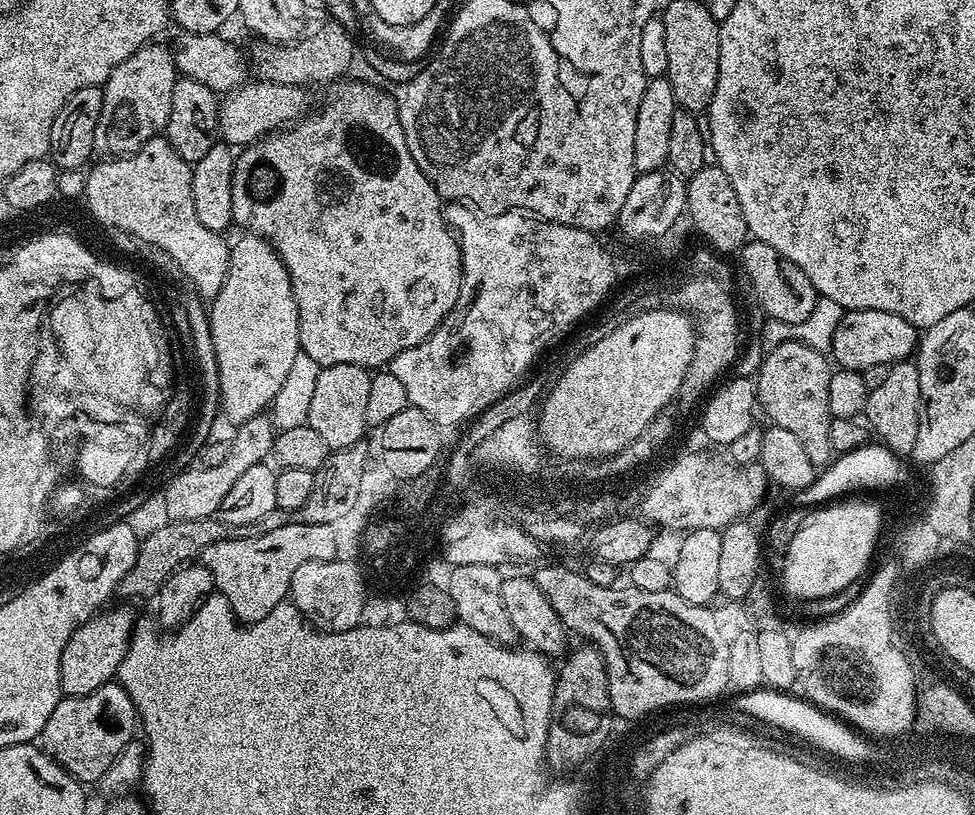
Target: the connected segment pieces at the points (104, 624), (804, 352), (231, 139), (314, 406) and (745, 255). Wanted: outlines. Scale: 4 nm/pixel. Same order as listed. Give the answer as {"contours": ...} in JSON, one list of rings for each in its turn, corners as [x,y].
{"contours":[[[[105,607],[89,618],[74,634],[70,634],[70,642],[62,650],[60,663],[60,691],[65,696],[81,696],[94,694],[98,686],[109,683],[119,673],[122,658],[126,658],[128,644],[132,640],[132,629],[138,623],[128,608]]],[[[796,340],[783,341],[781,345],[767,349],[763,355],[760,373],[754,376],[756,398],[763,415],[765,412],[775,427],[795,434],[810,462],[817,466],[831,464],[834,453],[830,426],[834,417],[830,410],[830,378],[834,368],[829,357]]],[[[257,79],[255,83],[245,82],[220,100],[218,136],[223,143],[233,146],[250,145],[270,132],[279,132],[295,124],[309,111],[308,96],[304,93],[307,91],[303,87],[275,84],[262,79]]],[[[343,364],[321,368],[311,395],[309,418],[307,424],[328,443],[329,449],[345,448],[359,444],[365,439],[368,428],[366,422],[366,401],[372,381],[369,369]]],[[[753,239],[745,241],[738,253],[738,259],[757,302],[764,307],[765,317],[790,324],[805,322],[814,310],[818,293],[810,278],[806,278],[806,274],[798,266],[788,260],[782,260],[776,250],[761,240]]]]}

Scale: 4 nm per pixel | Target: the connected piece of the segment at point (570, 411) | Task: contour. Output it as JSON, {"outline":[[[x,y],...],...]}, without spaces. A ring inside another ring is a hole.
{"outline":[[[660,307],[656,309],[651,309],[649,310],[649,312],[640,313],[636,317],[630,318],[628,321],[622,322],[614,330],[610,330],[610,334],[606,334],[606,338],[602,338],[602,342],[598,342],[594,346],[590,346],[585,352],[579,353],[579,355],[575,357],[577,360],[574,361],[573,364],[570,365],[569,368],[566,369],[565,372],[561,374],[560,381],[558,381],[557,384],[554,385],[552,388],[552,393],[550,393],[549,391],[547,395],[543,397],[542,407],[539,409],[539,412],[538,412],[539,436],[541,440],[543,441],[545,445],[547,445],[549,449],[551,449],[551,451],[555,452],[557,455],[563,456],[563,457],[575,458],[580,461],[593,461],[597,458],[612,456],[616,452],[623,450],[624,447],[630,446],[630,444],[634,442],[634,440],[638,438],[640,434],[642,434],[643,430],[646,429],[646,426],[649,426],[651,420],[654,419],[654,417],[659,416],[660,413],[663,413],[665,409],[668,408],[666,407],[668,403],[672,404],[673,401],[677,399],[677,392],[679,390],[679,386],[682,384],[682,378],[685,377],[686,368],[688,365],[690,365],[690,362],[694,358],[695,345],[696,345],[696,329],[694,327],[694,320],[693,320],[693,317],[689,315],[687,311],[684,311],[684,310],[673,310],[671,308]]]}

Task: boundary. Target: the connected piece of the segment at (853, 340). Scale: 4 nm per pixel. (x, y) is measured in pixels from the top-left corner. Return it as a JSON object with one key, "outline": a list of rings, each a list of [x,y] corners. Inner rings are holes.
{"outline":[[[854,310],[845,311],[834,332],[830,356],[840,368],[849,368],[855,372],[863,372],[868,366],[886,363],[889,366],[907,361],[918,347],[918,330],[906,318],[898,318],[898,314],[886,314],[886,310]]]}

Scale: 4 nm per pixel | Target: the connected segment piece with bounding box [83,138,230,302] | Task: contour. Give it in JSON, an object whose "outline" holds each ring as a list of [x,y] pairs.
{"outline":[[[167,138],[150,139],[123,158],[104,158],[101,164],[95,164],[87,173],[83,199],[88,200],[96,224],[128,228],[128,232],[168,248],[183,268],[188,268],[187,283],[211,302],[226,282],[230,244],[221,233],[206,230],[194,210],[192,165],[173,150]]]}

